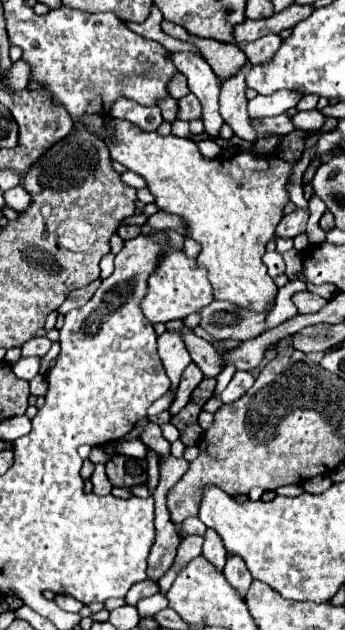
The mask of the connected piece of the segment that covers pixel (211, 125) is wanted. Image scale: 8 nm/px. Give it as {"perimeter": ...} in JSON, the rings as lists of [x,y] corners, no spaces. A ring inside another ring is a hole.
{"perimeter":[[[172,53],[172,61],[176,69],[186,75],[188,89],[194,93],[202,105],[202,121],[204,121],[204,133],[210,139],[218,139],[218,131],[222,127],[222,117],[218,113],[218,93],[220,83],[216,81],[214,71],[200,55],[192,53]]]}

